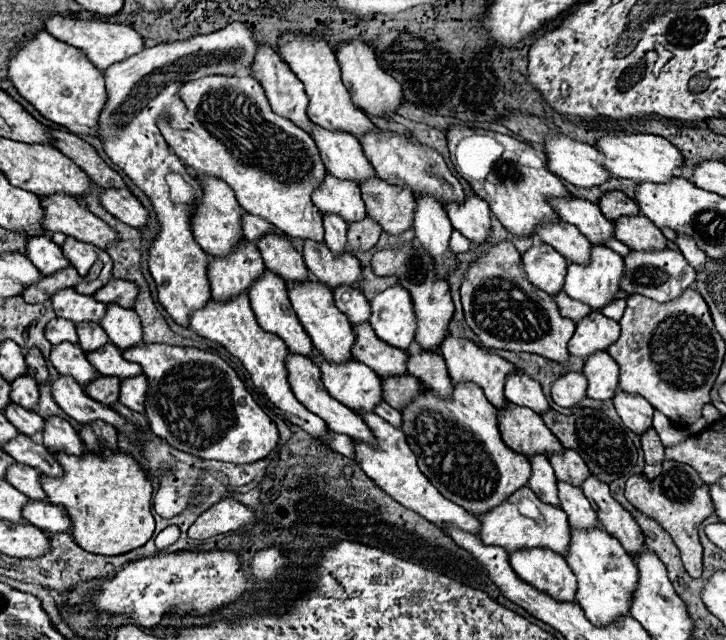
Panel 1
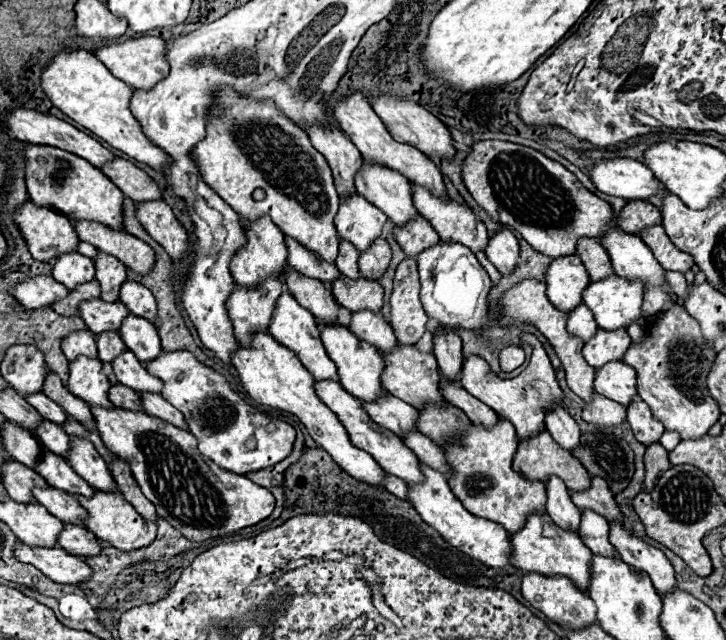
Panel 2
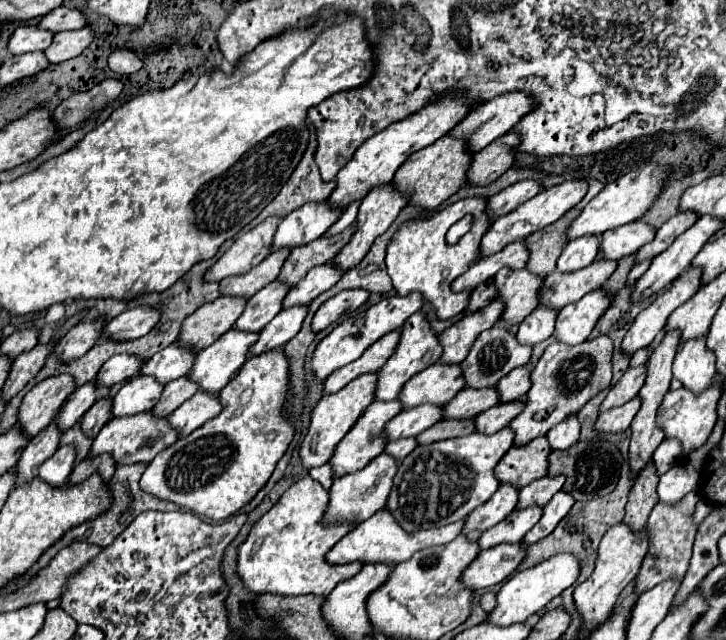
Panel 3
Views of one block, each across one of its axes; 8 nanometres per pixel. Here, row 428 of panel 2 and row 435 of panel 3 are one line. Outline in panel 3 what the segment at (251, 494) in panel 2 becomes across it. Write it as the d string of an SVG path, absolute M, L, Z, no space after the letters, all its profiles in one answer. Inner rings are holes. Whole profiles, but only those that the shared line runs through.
M140 412L134 416L112 418L100 434L94 438L90 454L112 454L118 464L136 464L136 462L152 462L154 456L166 448L170 448L176 440L180 440L178 430L174 430L168 418L158 418L152 412Z

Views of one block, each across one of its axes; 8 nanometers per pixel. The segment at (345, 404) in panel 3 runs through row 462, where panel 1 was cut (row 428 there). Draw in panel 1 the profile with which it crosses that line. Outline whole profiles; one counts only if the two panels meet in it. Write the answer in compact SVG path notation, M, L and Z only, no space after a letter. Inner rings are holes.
M240 294L234 296L232 300L226 302L218 302L214 298L210 298L210 302L206 304L206 308L194 310L190 314L190 324L188 330L196 332L202 338L214 340L220 346L224 346L234 358L238 358L242 362L242 366L248 370L254 386L284 414L288 416L286 420L290 420L292 424L306 428L306 432L310 432L314 438L322 438L326 434L326 424L322 418L314 416L310 410L306 410L292 394L288 378L286 378L286 366L284 366L284 358L286 358L286 344L276 336L270 334L266 330L260 328L260 324L256 322L256 316L250 308L248 296Z

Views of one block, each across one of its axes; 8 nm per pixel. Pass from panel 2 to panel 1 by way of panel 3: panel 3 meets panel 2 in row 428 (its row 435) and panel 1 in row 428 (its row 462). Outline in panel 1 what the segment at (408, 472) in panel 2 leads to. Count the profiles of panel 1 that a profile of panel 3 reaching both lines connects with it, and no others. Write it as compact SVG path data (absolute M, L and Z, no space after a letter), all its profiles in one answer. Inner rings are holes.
M288 350L288 356L286 356L286 372L290 376L290 388L294 388L294 396L298 400L302 400L302 404L314 412L316 416L320 416L330 430L338 432L338 434L346 434L350 438L356 438L356 440L362 440L362 442L368 442L372 444L374 442L374 436L372 432L368 430L368 426L360 420L360 416L356 416L350 408L346 408L344 404L338 404L338 400L334 400L326 388L322 388L322 380L320 380L320 372L318 372L318 366L310 362L310 358L302 356L302 354L296 354L296 352L290 352Z

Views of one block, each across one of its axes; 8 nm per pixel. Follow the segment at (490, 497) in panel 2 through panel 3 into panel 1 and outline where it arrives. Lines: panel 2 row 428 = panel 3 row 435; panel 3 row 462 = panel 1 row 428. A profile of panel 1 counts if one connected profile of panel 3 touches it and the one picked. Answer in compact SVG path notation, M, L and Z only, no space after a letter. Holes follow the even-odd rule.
M454 384L448 398L420 386L420 394L400 412L400 430L404 432L410 450L416 454L422 474L444 498L460 504L468 512L488 512L488 508L496 508L506 496L528 484L528 458L502 442L496 426L496 408L476 384Z

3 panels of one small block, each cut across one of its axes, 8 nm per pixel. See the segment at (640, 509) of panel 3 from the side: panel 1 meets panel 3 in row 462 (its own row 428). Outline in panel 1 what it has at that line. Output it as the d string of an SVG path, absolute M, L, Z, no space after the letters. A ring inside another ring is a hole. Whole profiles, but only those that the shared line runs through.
M654 428L646 430L642 436L640 436L640 442L642 442L642 450L644 450L644 458L646 458L646 468L644 468L644 476L646 478L654 478L658 476L660 472L660 466L662 466L662 460L664 460L664 446L656 434Z

